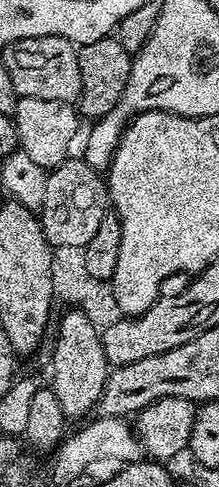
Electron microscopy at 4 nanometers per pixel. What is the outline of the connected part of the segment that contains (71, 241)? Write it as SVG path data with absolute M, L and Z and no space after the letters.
M67 157L48 173L43 186L43 202L39 217L46 240L57 250L59 248L81 250L101 226L101 219L110 206L110 192L104 177L89 167L82 157Z

